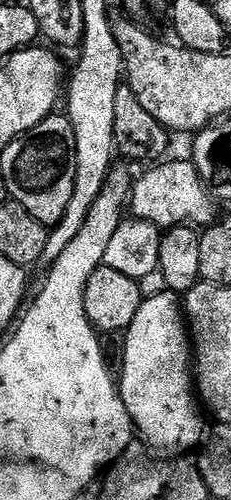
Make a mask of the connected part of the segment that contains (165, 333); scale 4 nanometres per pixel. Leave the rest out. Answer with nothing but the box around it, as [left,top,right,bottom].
[119,292,203,452]

